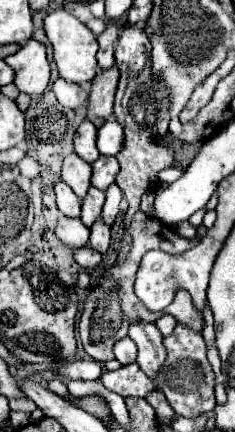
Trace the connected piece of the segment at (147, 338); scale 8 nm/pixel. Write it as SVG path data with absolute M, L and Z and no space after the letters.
M133 324L129 328L129 338L137 344L139 348L139 356L137 356L137 364L141 366L141 370L149 376L149 378L157 378L157 374L161 372L161 366L167 360L167 350L163 346L163 336L157 330L155 324Z

